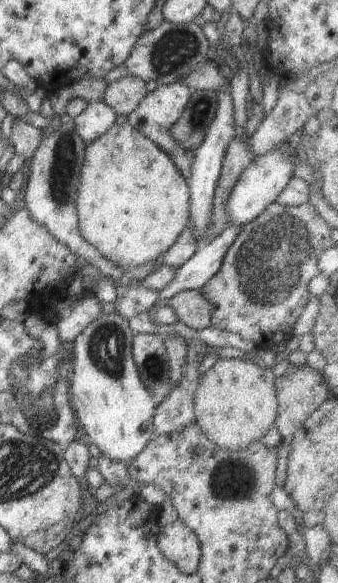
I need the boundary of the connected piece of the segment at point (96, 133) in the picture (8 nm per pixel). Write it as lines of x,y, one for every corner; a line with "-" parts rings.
104,101
88,103
86,110
76,116
73,122
78,136
85,143
94,142
96,138
104,136
116,122
116,114

